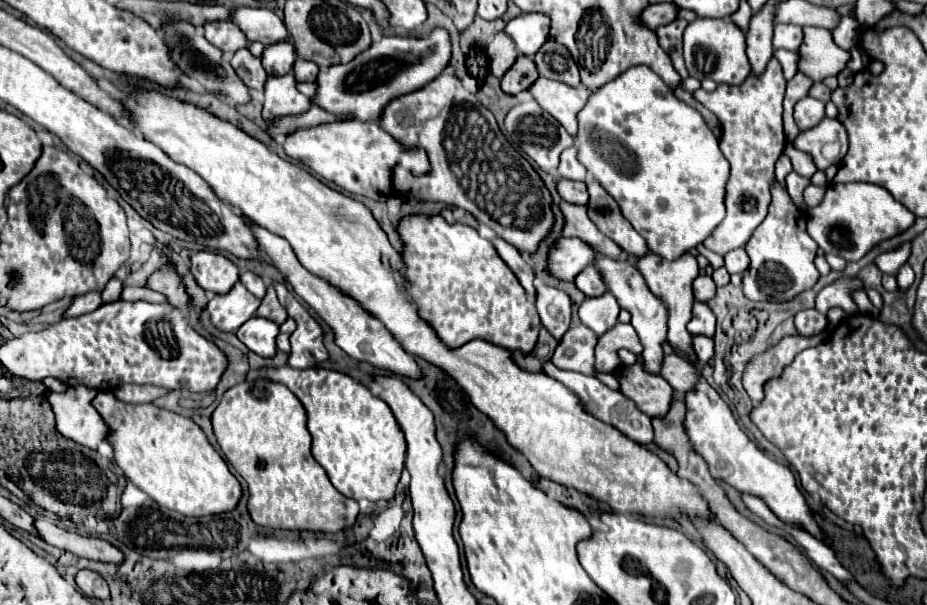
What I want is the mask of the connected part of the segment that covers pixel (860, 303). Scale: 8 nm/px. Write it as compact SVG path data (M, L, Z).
M864 289L854 291L852 298L857 304L860 313L872 315L874 318L879 316L880 311L872 305Z

